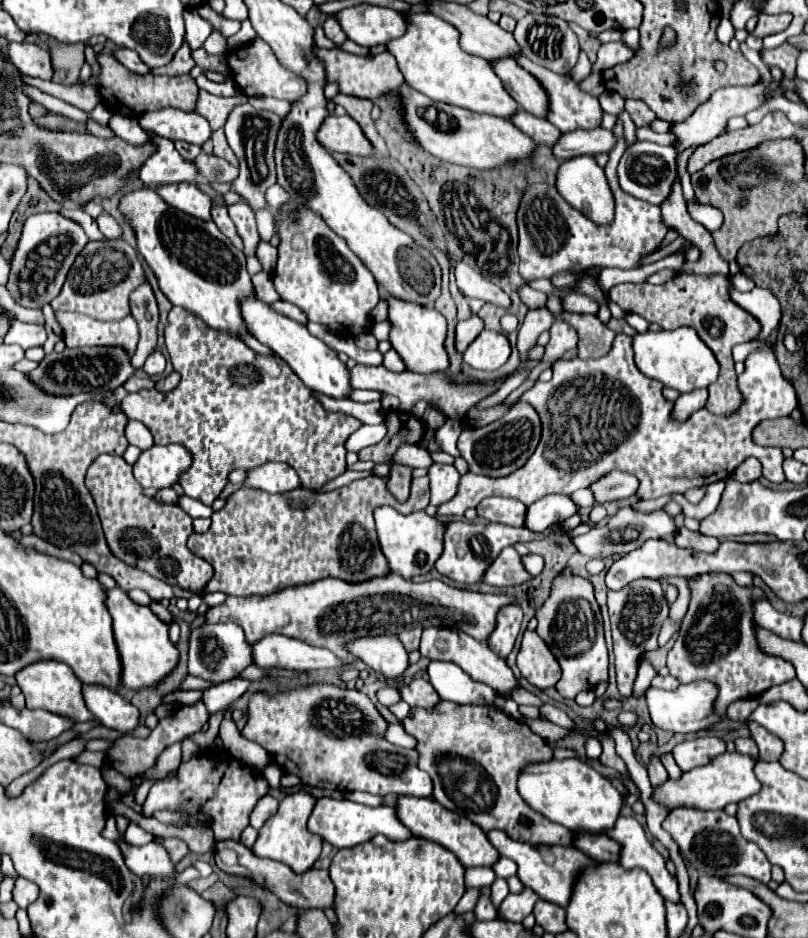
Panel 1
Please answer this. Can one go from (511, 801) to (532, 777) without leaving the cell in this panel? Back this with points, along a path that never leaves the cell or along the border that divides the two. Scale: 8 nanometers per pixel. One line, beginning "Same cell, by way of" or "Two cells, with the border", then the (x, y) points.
Two cells, with the border (551, 757), (549, 761), (528, 765), (523, 770), (523, 773), (520, 773), (518, 777), (518, 791), (522, 799), (527, 801), (534, 811), (576, 833)

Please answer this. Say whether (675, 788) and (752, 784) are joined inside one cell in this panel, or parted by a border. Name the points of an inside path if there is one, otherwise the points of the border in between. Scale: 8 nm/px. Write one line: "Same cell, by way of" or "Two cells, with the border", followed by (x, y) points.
Same cell, by way of (744, 790)

